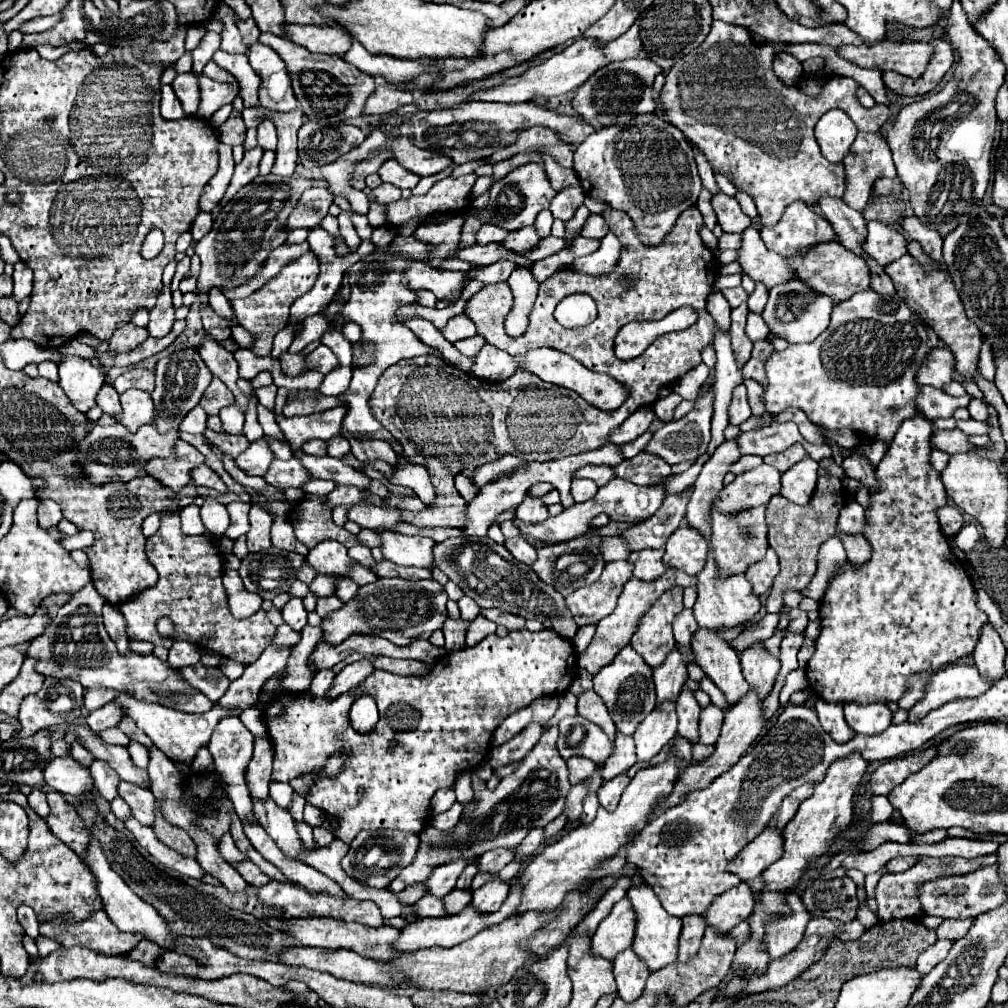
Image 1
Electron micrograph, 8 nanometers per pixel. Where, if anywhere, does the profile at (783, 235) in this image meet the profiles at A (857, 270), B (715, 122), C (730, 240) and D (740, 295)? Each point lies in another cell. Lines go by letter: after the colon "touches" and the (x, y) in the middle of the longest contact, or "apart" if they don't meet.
A: touches (811, 247)
B: touches (784, 210)
C: apart
D: apart

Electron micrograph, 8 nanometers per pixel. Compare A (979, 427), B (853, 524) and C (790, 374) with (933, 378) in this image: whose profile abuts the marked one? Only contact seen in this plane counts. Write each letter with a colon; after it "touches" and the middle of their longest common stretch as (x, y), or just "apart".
A: apart
B: apart
C: touches (923, 365)

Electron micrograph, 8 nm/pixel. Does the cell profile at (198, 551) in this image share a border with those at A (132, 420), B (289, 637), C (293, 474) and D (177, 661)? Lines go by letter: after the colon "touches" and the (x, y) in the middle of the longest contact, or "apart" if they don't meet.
A: apart
B: touches (274, 635)
C: apart
D: touches (185, 641)

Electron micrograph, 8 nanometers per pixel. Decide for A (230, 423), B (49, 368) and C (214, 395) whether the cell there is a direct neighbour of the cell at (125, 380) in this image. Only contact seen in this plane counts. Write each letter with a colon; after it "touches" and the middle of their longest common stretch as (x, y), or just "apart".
A: apart
B: apart
C: apart

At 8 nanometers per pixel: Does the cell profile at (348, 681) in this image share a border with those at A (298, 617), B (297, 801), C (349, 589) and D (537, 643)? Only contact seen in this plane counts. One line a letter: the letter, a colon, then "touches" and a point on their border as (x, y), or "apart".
A: apart
B: apart
C: apart
D: touches (350, 689)

